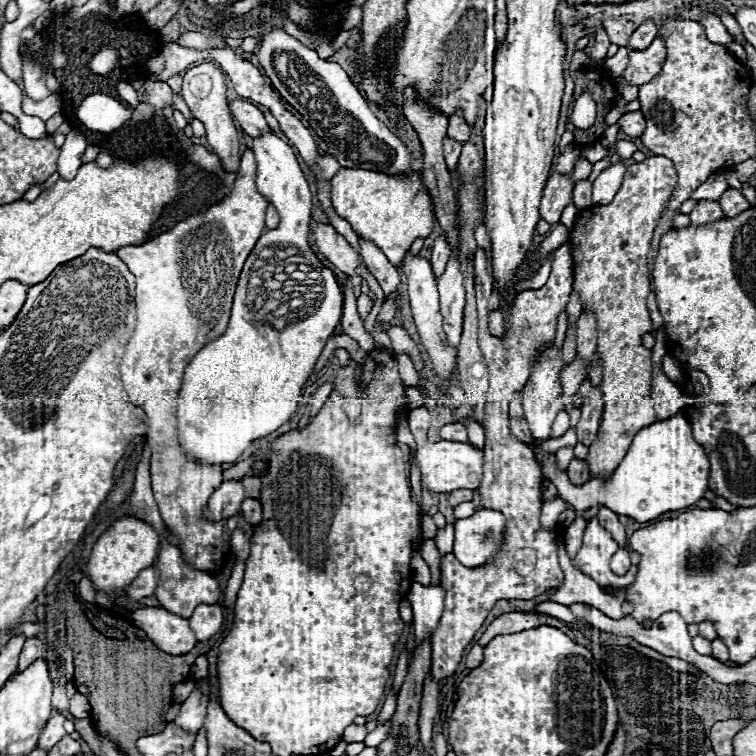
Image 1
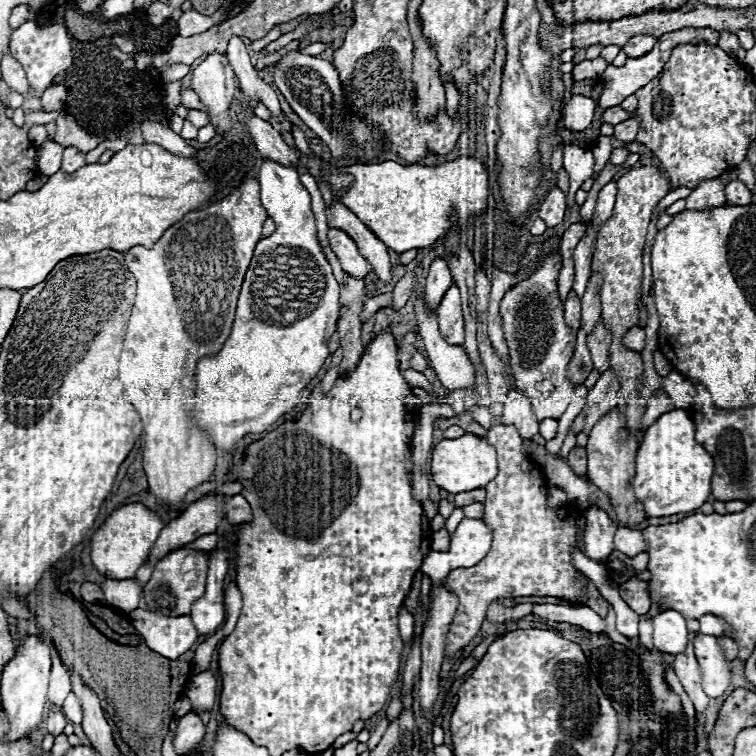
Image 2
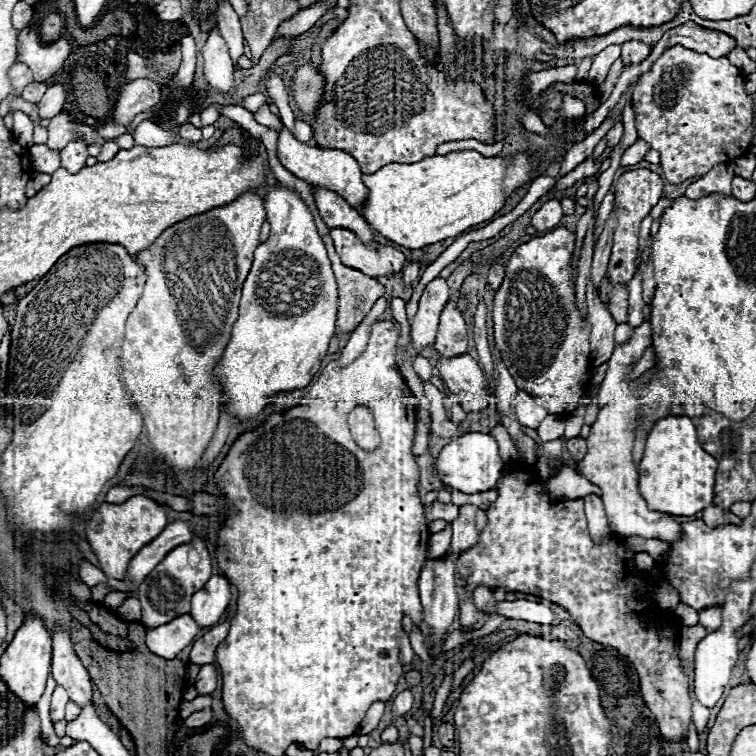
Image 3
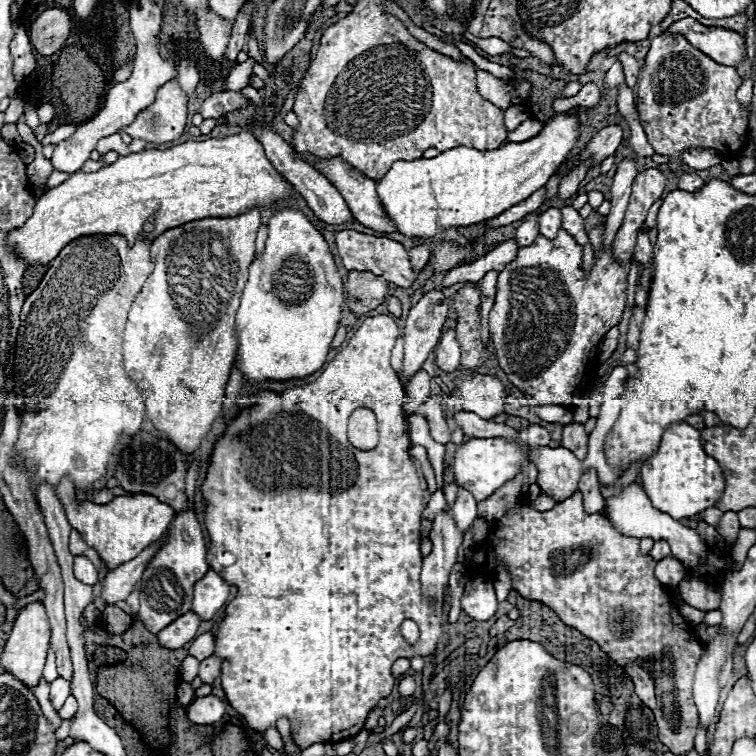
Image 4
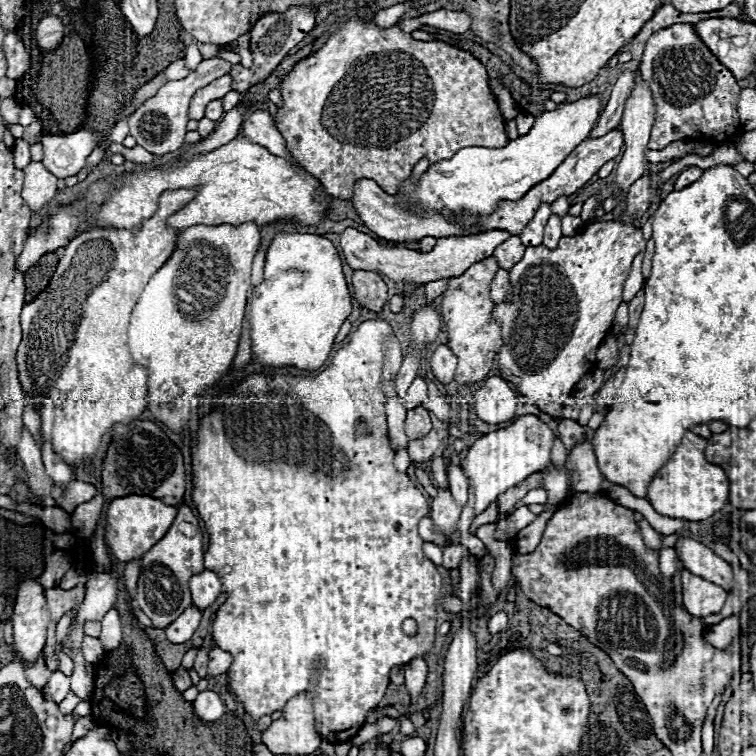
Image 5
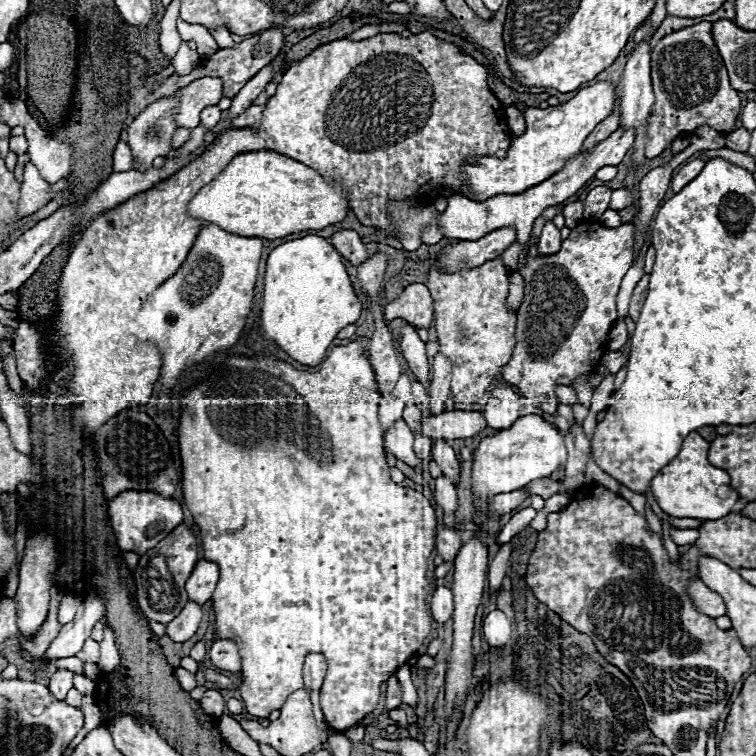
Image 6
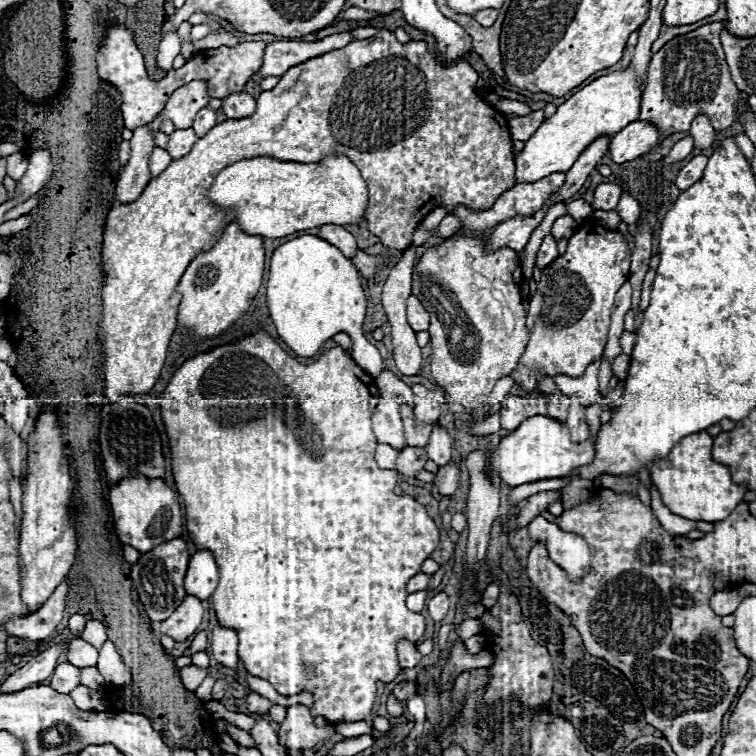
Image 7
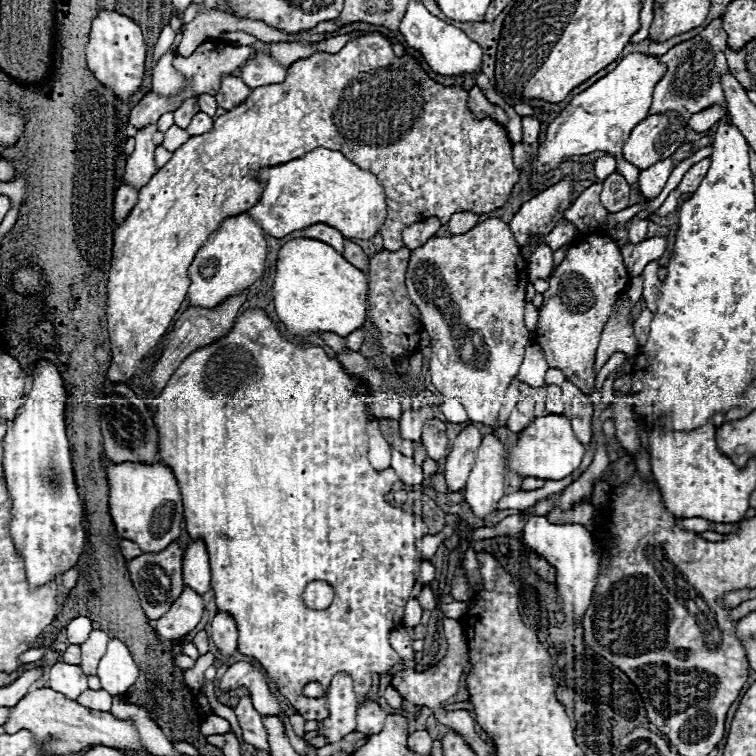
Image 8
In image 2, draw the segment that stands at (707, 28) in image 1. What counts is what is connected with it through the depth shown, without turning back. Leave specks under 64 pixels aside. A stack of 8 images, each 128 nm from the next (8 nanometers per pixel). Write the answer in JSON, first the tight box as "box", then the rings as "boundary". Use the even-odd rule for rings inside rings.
{"box":[718,30,746,62],"boundary":[[[718,30],[718,32],[720,32],[718,46],[720,46],[724,52],[728,52],[732,58],[736,58],[738,62],[744,62],[744,54],[746,54],[746,50],[740,48],[736,34],[732,34],[732,32],[728,32],[728,30]]]}

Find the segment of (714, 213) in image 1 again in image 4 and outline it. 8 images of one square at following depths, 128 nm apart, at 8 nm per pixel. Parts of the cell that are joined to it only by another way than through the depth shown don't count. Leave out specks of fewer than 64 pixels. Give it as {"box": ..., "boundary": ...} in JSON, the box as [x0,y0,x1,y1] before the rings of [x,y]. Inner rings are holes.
{"box":[678,174,704,192],"boundary":[[[684,174],[680,176],[680,182],[678,182],[678,188],[686,192],[698,192],[702,186],[704,186],[704,180],[696,174]]]}

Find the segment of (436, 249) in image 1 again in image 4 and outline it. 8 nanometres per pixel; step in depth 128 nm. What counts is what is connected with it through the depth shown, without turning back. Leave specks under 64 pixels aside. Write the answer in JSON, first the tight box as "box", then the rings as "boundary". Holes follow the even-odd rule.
{"box":[404,290,448,374],"boundary":[[[428,290],[416,306],[412,306],[404,326],[404,374],[416,374],[428,354],[436,348],[442,326],[448,316],[448,304],[440,290]]]}

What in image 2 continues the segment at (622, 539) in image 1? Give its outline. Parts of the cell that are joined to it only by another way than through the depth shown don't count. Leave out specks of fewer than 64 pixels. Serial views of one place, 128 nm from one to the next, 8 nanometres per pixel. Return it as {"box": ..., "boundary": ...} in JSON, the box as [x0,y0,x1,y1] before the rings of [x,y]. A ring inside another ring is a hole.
{"box":[614,526,646,556],"boundary":[[[616,526],[614,546],[616,546],[620,552],[628,554],[628,556],[636,556],[636,554],[640,554],[642,550],[646,550],[640,530],[630,530],[630,528],[622,528],[622,526]]]}

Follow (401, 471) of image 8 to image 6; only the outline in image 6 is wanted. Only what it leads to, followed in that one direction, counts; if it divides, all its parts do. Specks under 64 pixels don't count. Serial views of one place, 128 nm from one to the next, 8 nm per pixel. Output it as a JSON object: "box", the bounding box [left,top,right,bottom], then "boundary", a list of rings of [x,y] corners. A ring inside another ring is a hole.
{"box":[414,436,432,460],"boundary":[[[416,436],[414,440],[414,452],[420,460],[428,460],[430,454],[432,454],[432,438],[426,438],[426,436]]]}

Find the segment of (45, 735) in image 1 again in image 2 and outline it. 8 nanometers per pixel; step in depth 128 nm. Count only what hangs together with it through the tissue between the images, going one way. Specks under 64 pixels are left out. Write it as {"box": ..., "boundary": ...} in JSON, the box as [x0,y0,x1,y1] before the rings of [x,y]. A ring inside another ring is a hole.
{"box":[46,706,68,738],"boundary":[[[52,706],[50,714],[48,714],[48,718],[46,718],[46,732],[56,738],[56,736],[62,734],[62,730],[64,730],[66,724],[68,724],[68,720],[64,718],[62,710],[60,710],[58,706]]]}

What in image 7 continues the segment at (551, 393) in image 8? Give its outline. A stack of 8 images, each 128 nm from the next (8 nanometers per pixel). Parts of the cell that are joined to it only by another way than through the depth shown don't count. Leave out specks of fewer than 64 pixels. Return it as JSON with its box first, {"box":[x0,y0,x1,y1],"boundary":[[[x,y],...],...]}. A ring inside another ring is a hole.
{"box":[548,392,570,424],"boundary":[[[554,392],[548,398],[548,416],[564,424],[566,416],[568,416],[568,406],[570,406],[570,398],[564,396],[562,392]]]}

